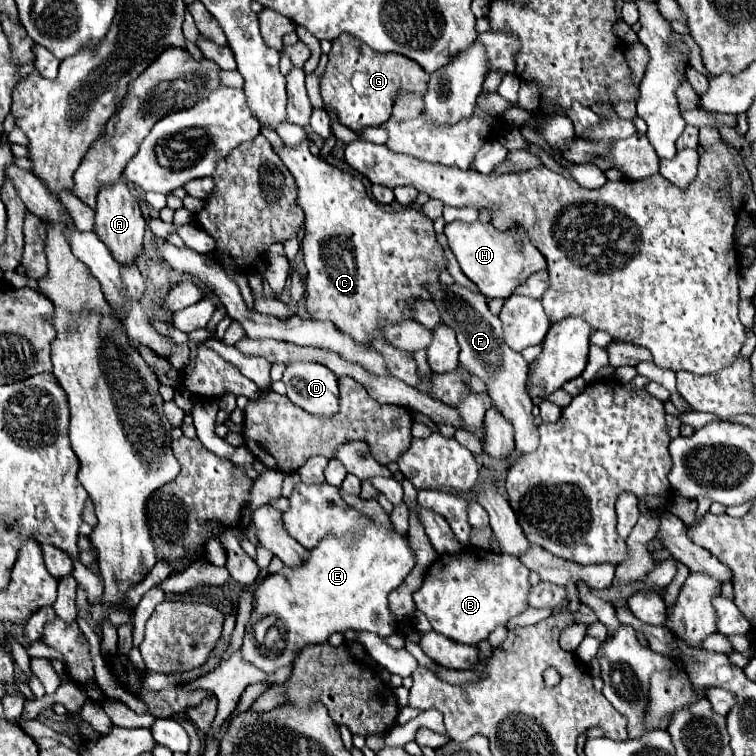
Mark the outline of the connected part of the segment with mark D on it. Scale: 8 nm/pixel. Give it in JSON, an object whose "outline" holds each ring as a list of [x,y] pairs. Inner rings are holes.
{"outline":[[[288,364],[282,382],[286,384],[288,398],[306,412],[316,416],[334,416],[338,412],[340,392],[338,392],[338,378],[332,370],[320,364]]]}

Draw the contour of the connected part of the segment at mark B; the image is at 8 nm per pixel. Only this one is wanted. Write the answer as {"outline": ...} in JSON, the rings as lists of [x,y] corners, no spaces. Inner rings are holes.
{"outline":[[[470,546],[460,556],[438,556],[428,568],[422,588],[414,592],[414,602],[438,634],[460,644],[476,646],[496,626],[504,626],[512,616],[528,608],[528,574],[528,568],[516,556],[484,552]]]}

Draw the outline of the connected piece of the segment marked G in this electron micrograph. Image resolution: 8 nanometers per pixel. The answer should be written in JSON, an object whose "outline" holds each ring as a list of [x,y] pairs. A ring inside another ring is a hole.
{"outline":[[[338,36],[332,42],[332,50],[328,54],[326,70],[320,78],[320,94],[324,104],[332,106],[338,112],[338,118],[344,126],[360,132],[370,126],[382,126],[390,114],[394,96],[400,92],[414,92],[424,94],[428,88],[430,74],[414,64],[414,60],[402,54],[376,54],[366,44],[352,36]],[[356,76],[356,90],[352,86],[352,78]]]}

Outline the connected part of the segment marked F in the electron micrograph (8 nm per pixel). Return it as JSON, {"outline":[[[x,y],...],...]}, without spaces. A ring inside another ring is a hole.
{"outline":[[[440,284],[428,286],[434,304],[440,308],[444,324],[448,324],[460,344],[460,364],[474,372],[484,384],[486,394],[490,396],[496,410],[506,418],[514,428],[514,444],[518,454],[530,454],[538,448],[538,426],[536,418],[532,416],[532,400],[526,396],[526,374],[528,374],[528,362],[522,358],[520,352],[512,352],[504,340],[502,340],[502,324],[498,316],[490,314],[486,306],[486,298],[482,294],[474,294],[468,288],[462,288],[458,284],[442,286]]]}

